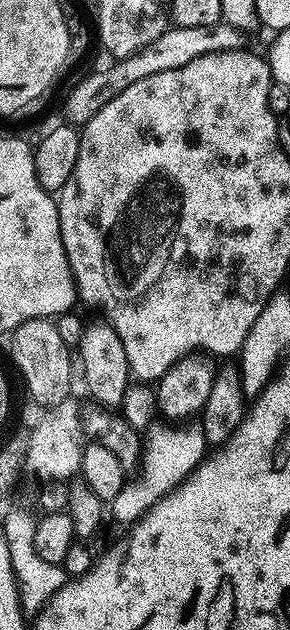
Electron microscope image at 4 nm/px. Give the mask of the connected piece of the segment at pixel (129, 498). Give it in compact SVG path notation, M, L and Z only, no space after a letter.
M199 426L187 428L184 432L155 432L146 433L145 443L142 445L141 471L139 480L128 479L124 483L121 494L109 501L109 512L119 520L124 520L127 526L136 520L143 519L143 515L154 506L163 496L168 496L175 487L183 483L200 464L204 463L205 453L209 445L203 437Z

